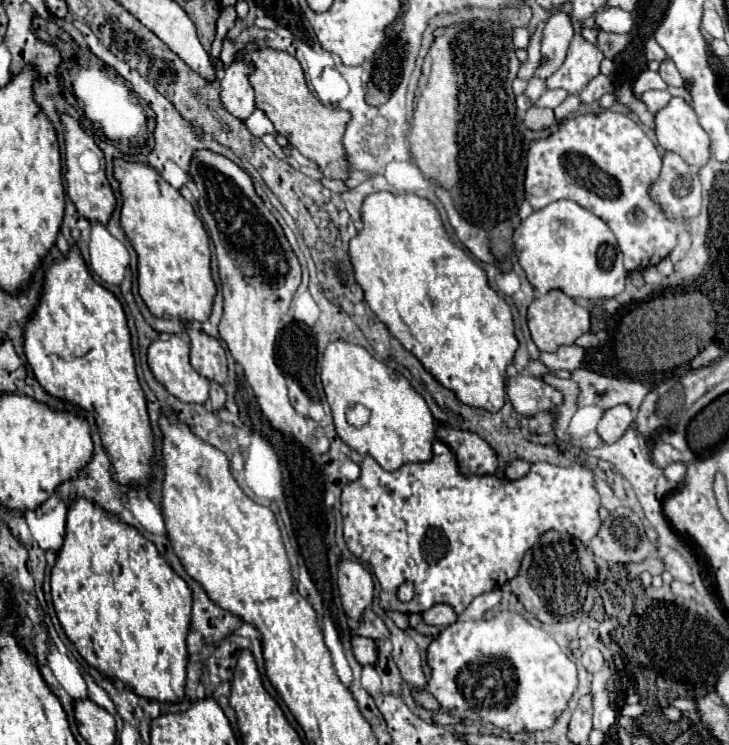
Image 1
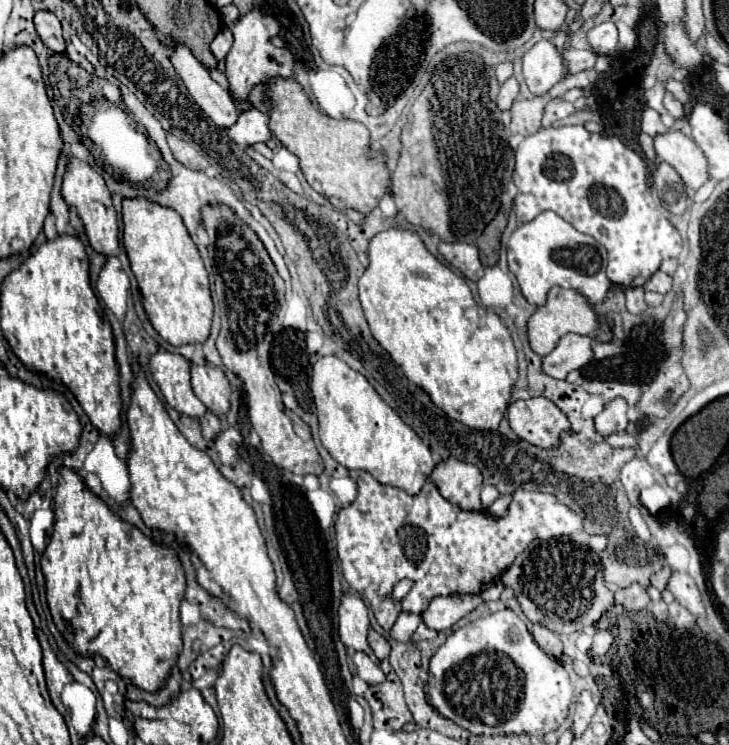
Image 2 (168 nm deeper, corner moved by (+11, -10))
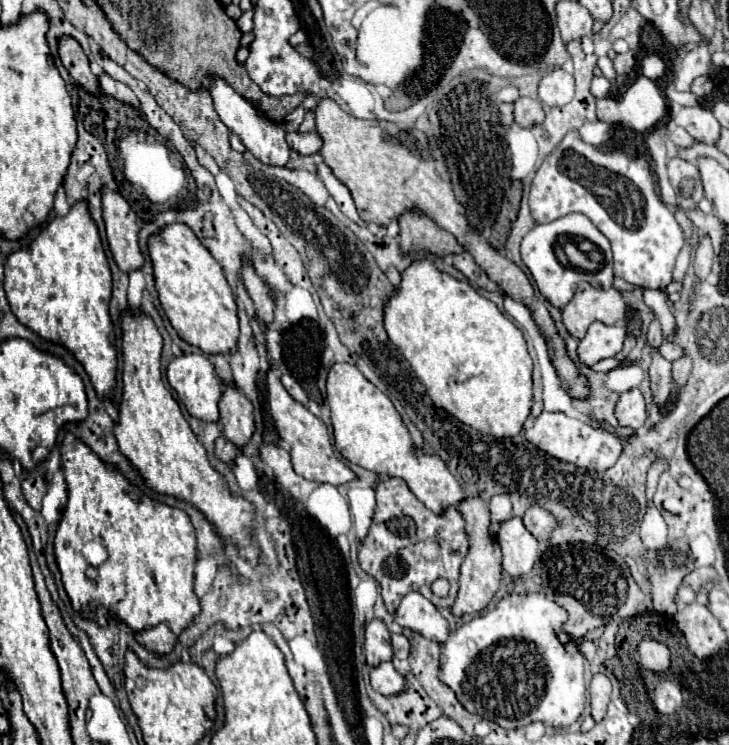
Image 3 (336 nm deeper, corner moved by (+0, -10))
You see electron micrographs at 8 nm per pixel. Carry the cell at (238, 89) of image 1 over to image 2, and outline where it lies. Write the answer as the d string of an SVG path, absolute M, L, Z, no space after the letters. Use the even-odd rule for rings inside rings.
M255 6L251 12L241 16L231 24L231 32L235 36L233 48L227 54L227 78L231 86L231 94L239 100L247 100L247 94L257 84L265 84L273 78L295 78L293 70L293 54L287 48L277 48L271 44L271 38L279 34L279 24L273 18L271 12L267 12L263 6Z

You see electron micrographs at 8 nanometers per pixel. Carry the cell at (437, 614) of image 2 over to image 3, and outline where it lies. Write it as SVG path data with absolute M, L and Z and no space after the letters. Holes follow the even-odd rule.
M474 496L474 498L464 498L458 502L458 510L466 520L466 532L470 538L470 552L462 562L460 568L460 590L458 598L452 606L454 616L464 616L464 614L476 614L482 612L492 596L498 590L500 584L500 564L502 564L502 552L496 542L496 538L490 536L490 506L486 500Z

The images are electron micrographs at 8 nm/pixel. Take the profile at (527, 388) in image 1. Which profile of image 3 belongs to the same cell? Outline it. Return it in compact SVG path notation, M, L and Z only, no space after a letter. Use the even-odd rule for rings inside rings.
M542 410L540 416L532 420L532 428L526 428L526 436L532 444L548 452L550 456L556 456L558 460L564 462L572 462L578 468L586 468L586 470L608 470L610 466L614 466L622 450L622 438L602 430L600 426L592 426L590 422L570 418L564 412Z

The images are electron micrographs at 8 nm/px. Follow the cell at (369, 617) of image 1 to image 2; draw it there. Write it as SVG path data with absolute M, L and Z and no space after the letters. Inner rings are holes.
M369 630L369 644L371 644L371 648L373 648L373 652L375 652L375 656L379 660L385 660L389 656L389 652L391 652L389 642L375 630Z

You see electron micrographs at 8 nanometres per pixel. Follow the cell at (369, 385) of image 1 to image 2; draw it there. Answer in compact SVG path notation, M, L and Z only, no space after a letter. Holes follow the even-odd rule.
M323 356L313 366L313 380L311 380L311 392L319 414L319 438L321 444L327 448L327 452L345 468L349 470L363 470L369 472L373 478L377 478L381 484L389 484L395 488L401 488L409 494L417 494L423 484L429 480L435 460L429 452L429 448L421 442L421 438L381 400L381 396L373 390L373 386L361 376L359 372L351 370L343 360L337 356Z

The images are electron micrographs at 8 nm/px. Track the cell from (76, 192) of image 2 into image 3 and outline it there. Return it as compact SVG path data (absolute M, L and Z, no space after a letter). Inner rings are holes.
M102 188L102 218L106 224L106 240L114 262L122 272L138 270L144 260L138 248L136 214L128 202L114 190Z

